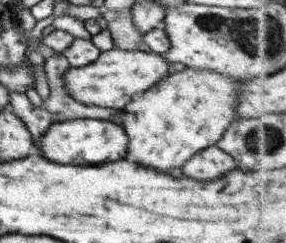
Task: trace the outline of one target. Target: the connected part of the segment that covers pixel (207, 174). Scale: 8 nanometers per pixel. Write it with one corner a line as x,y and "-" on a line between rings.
217,145
202,149
188,160
181,169
185,176
194,180
218,180
234,171
237,163

